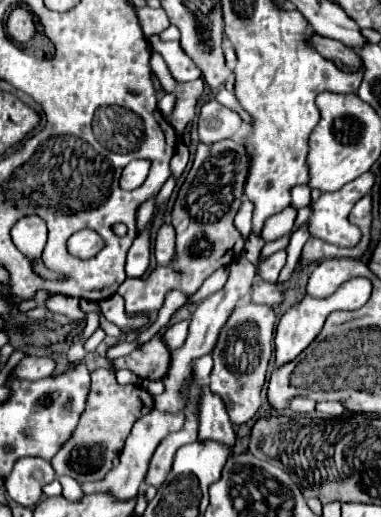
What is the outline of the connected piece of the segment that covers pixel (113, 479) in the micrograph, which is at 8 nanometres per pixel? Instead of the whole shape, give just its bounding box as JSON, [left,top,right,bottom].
[82,411,182,501]

